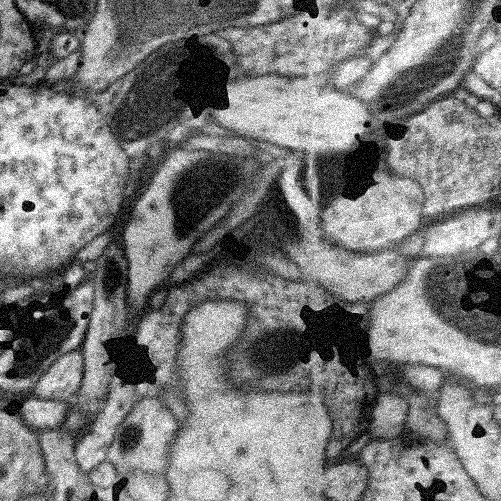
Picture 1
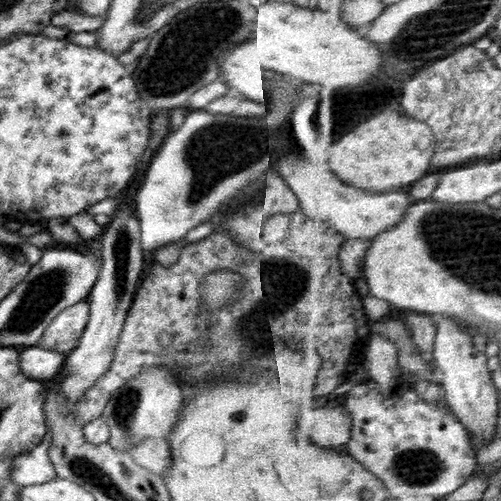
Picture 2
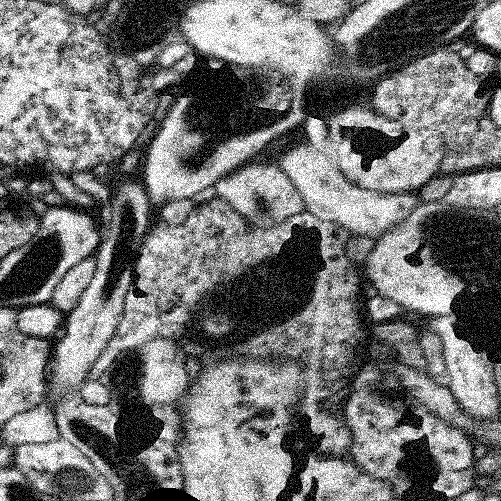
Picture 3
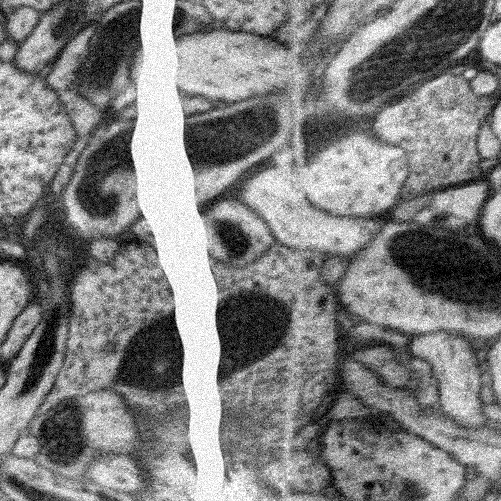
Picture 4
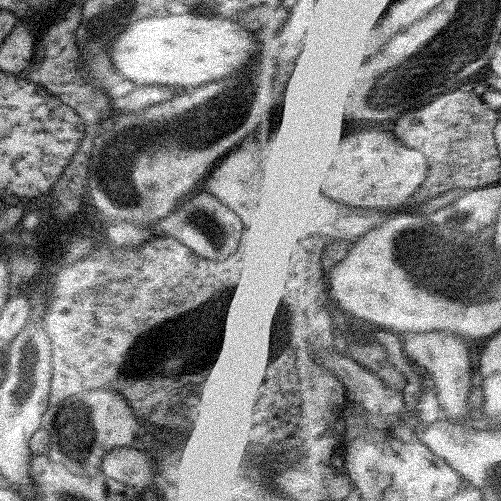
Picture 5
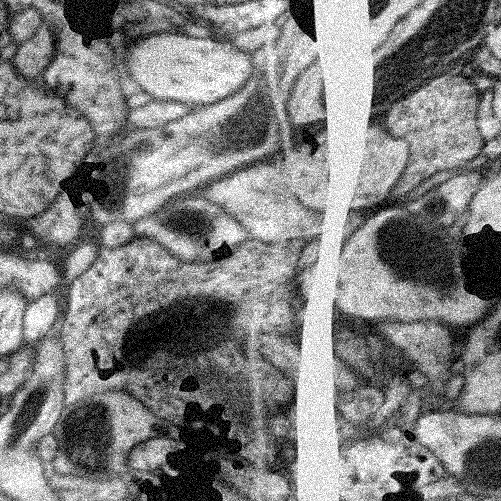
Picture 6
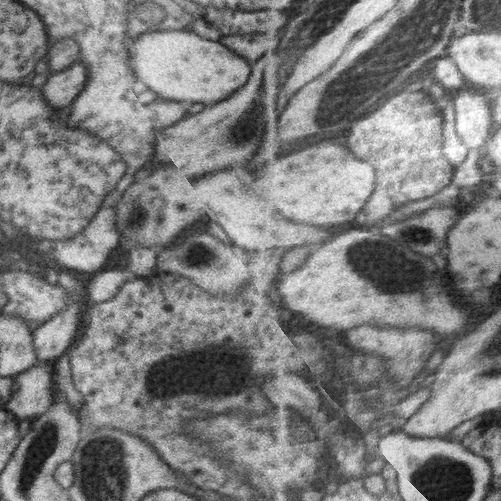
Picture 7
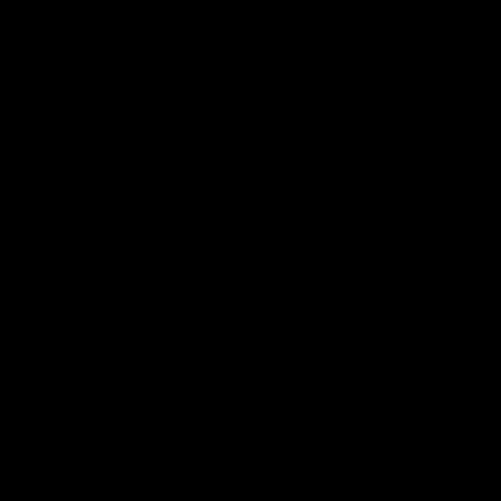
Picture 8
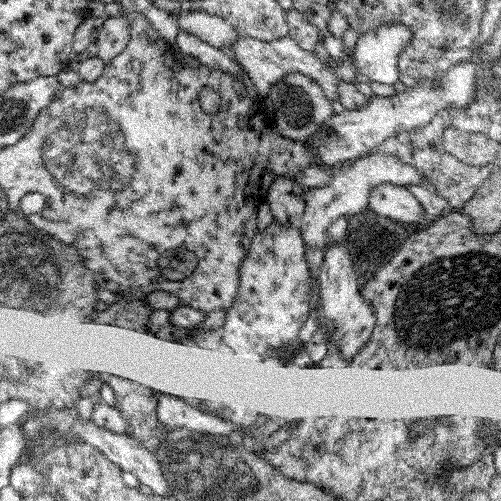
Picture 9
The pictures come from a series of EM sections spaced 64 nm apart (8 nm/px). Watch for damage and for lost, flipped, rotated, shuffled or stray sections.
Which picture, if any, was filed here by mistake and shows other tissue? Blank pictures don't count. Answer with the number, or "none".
9

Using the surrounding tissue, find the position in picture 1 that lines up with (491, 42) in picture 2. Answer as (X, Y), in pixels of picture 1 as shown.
(471, 92)

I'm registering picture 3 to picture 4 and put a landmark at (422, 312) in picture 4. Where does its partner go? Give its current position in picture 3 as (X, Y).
(438, 291)

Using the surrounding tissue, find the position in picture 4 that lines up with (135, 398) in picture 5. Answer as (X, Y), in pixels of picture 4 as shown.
(135, 407)

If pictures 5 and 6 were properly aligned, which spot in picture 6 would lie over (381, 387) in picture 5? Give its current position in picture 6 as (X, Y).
(366, 384)

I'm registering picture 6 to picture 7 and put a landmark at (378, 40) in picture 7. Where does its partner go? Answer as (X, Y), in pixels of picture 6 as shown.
(423, 26)

